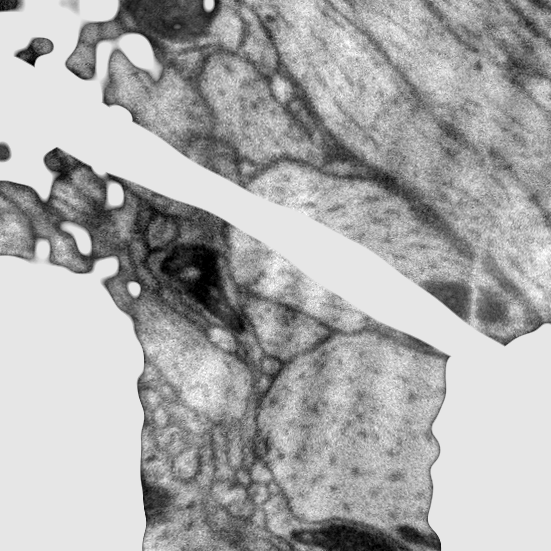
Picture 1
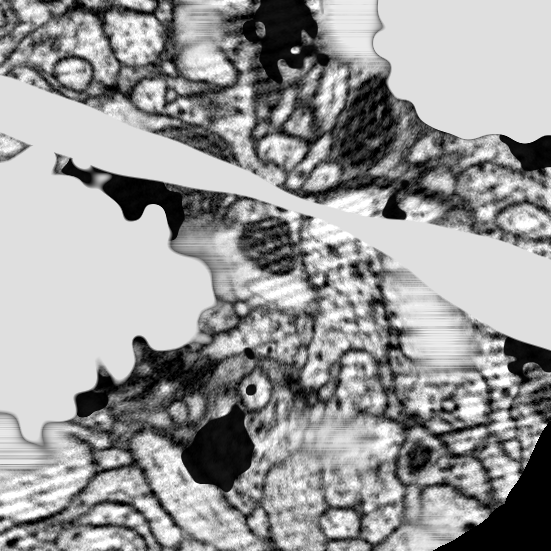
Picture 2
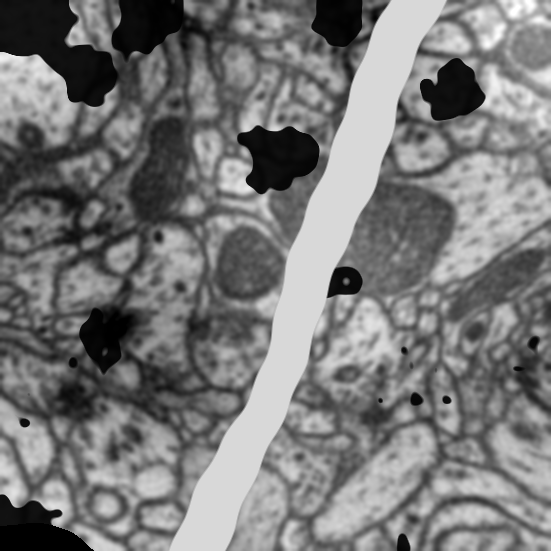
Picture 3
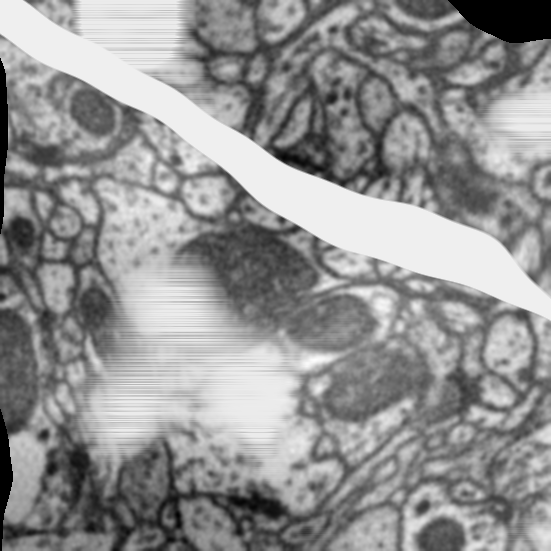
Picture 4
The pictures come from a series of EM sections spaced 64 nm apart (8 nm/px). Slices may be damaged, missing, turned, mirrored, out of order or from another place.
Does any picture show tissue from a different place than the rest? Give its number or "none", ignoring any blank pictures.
1

